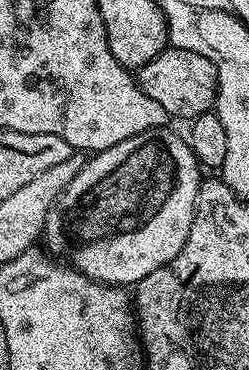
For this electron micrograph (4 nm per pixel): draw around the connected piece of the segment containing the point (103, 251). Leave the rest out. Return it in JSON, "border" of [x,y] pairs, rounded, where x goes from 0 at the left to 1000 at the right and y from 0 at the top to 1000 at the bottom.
{"border":[[[687,349],[550,359],[550,370],[518,370],[438,403],[369,416],[361,427],[337,438],[333,454],[309,468],[309,478],[293,478],[293,489],[277,489],[269,508],[253,514],[237,535],[225,538],[221,554],[209,559],[197,586],[189,589],[189,605],[173,614],[165,638],[169,654],[177,659],[189,654],[189,659],[181,659],[185,676],[201,681],[209,692],[265,705],[281,719],[297,722],[305,732],[317,732],[329,743],[353,743],[390,765],[422,765],[454,776],[486,776],[498,781],[522,778],[530,770],[554,770],[570,754],[598,749],[598,738],[647,727],[667,711],[695,705],[695,695],[711,695],[711,684],[727,684],[727,673],[759,641],[759,619],[775,608],[783,562],[799,557],[803,492],[807,454],[799,438],[731,362],[699,365]]]}

